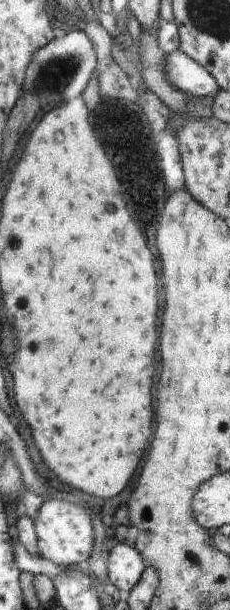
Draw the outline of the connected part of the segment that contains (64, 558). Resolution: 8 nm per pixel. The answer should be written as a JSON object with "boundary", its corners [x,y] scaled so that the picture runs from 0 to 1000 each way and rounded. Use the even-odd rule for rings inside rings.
{"boundary":[[[196,818],[139,852],[165,880],[170,911],[239,926],[352,926],[352,920],[387,916],[413,900],[413,866],[374,831],[357,828]]]}

